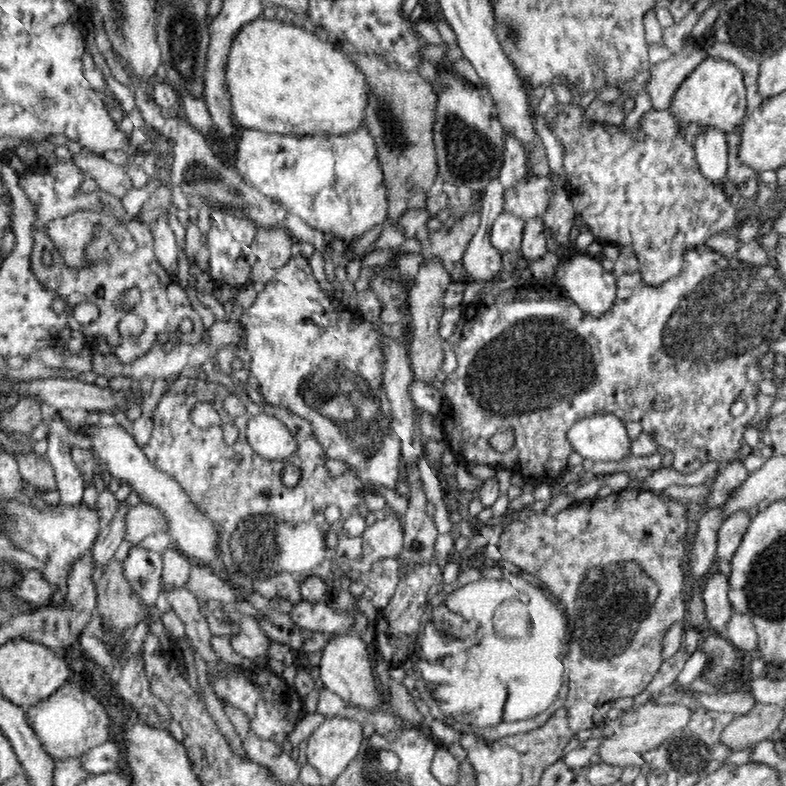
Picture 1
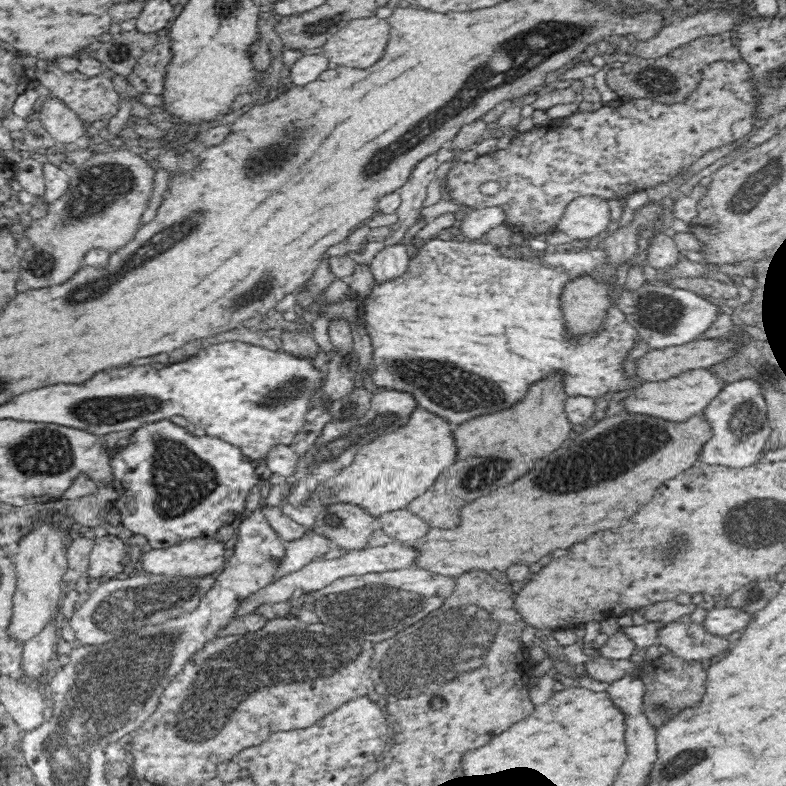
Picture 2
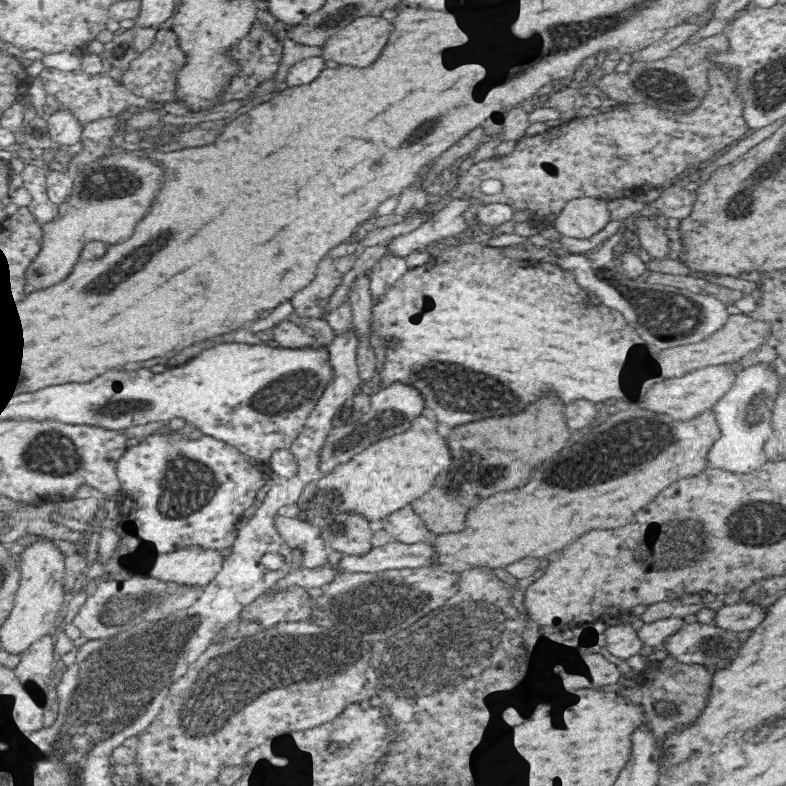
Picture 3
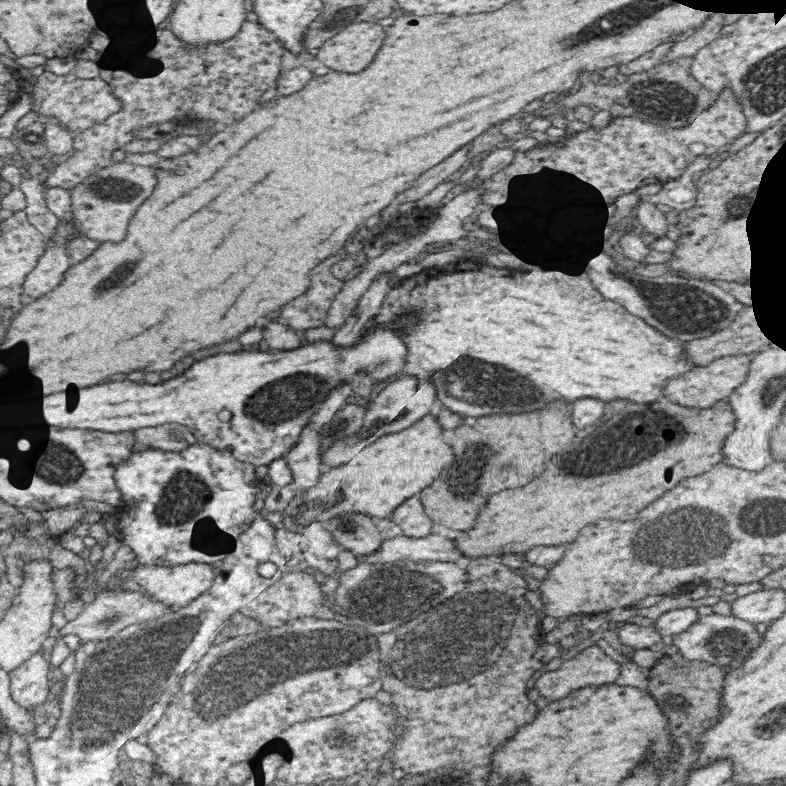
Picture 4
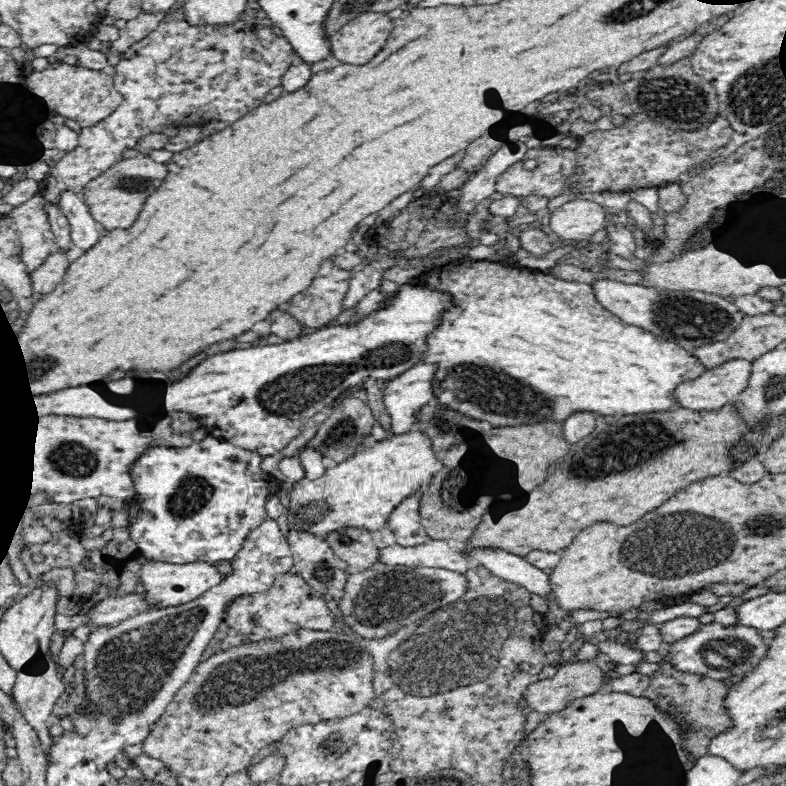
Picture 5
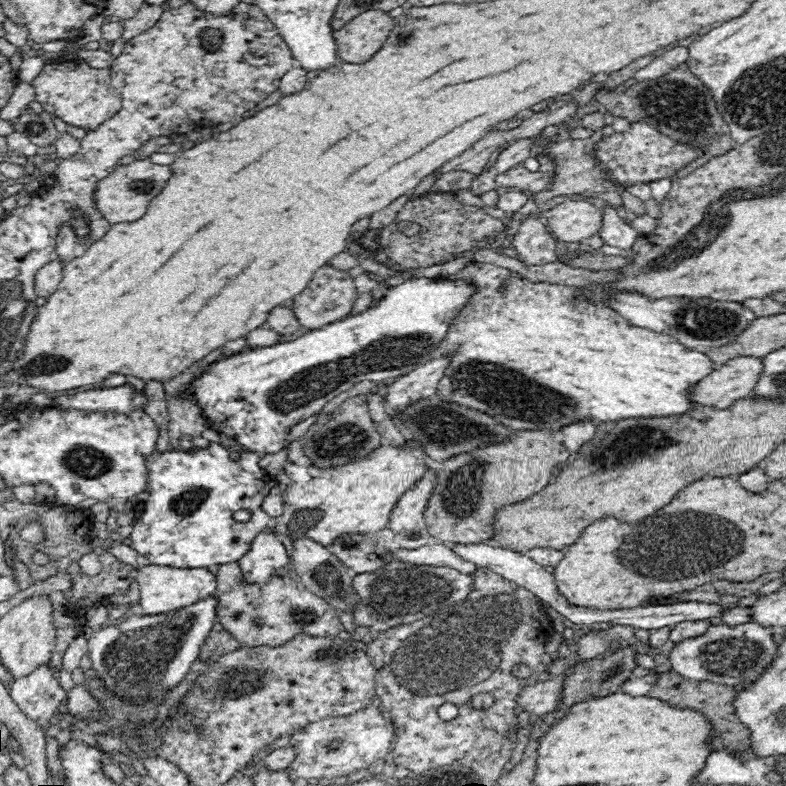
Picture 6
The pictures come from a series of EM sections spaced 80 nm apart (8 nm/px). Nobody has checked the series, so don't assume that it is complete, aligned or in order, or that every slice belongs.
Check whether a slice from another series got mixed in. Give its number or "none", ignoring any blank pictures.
1

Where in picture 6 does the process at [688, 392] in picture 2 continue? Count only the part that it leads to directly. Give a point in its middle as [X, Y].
[733, 381]

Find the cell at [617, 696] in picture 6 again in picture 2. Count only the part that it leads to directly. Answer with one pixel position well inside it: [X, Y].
[574, 744]

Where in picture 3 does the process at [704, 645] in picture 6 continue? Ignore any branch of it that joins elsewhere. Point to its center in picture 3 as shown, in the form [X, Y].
[695, 643]

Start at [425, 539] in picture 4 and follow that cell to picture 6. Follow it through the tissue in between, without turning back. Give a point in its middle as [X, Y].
[436, 554]

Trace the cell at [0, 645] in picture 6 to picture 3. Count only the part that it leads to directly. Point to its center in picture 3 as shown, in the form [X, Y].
[41, 591]

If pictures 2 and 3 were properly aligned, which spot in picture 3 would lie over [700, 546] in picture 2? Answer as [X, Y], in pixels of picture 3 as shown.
[700, 546]

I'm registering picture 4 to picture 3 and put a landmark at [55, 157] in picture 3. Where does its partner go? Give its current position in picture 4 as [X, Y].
[48, 164]

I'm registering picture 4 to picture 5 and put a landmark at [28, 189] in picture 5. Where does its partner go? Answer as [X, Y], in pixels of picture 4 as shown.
[21, 196]

